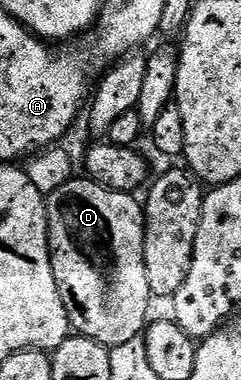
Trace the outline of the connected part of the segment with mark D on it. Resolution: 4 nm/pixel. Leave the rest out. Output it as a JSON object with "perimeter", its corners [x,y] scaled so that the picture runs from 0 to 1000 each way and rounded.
{"perimeter":[[[299,466],[290,476],[253,484],[245,495],[212,511],[191,513],[195,534],[195,647],[212,658],[212,703],[220,705],[220,737],[237,747],[237,768],[253,779],[253,800],[270,805],[278,839],[295,845],[299,871],[315,882],[365,889],[390,900],[411,900],[423,911],[448,916],[485,908],[523,905],[556,887],[598,876],[602,861],[614,855],[610,837],[610,792],[631,792],[635,776],[618,758],[618,737],[602,726],[602,553],[560,524],[564,513],[544,505],[502,500],[465,500],[456,489],[427,489],[415,479],[386,479],[357,466]]]}

